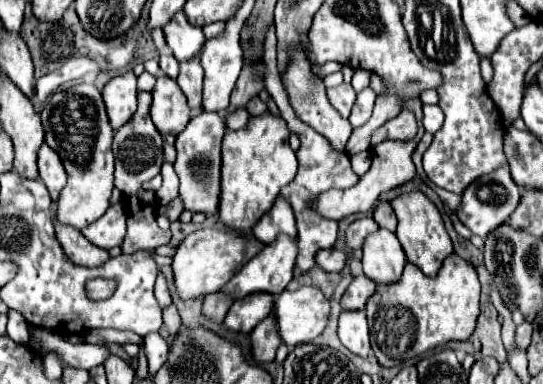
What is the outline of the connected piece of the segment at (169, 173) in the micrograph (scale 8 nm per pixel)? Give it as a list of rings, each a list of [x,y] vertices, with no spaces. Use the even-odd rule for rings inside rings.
[[[165,163],[161,167],[161,177],[162,185],[156,191],[156,200],[161,205],[166,205],[179,196],[179,179],[171,163]]]

